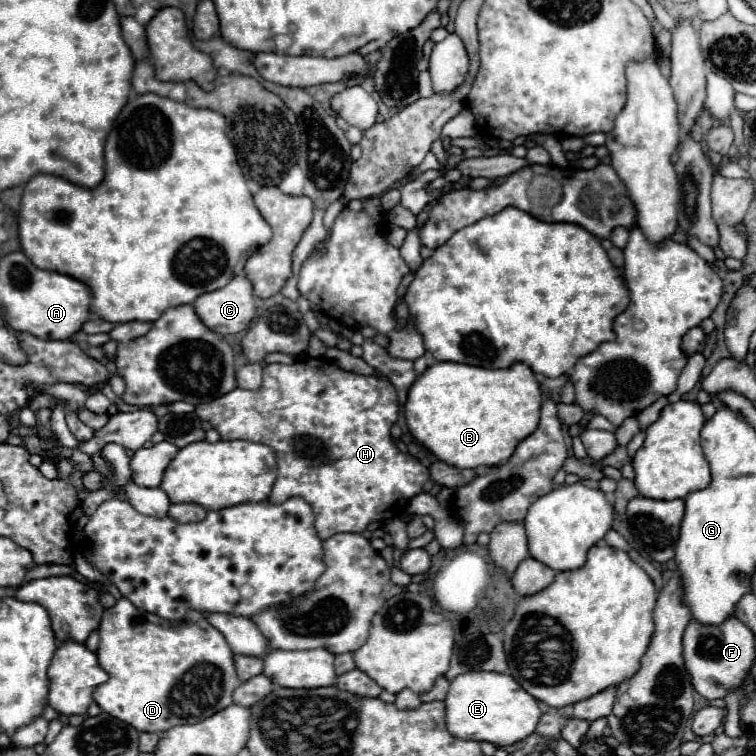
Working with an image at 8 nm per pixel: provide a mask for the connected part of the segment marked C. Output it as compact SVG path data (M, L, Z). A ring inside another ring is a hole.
M238 275L226 287L198 297L194 309L202 323L220 335L244 331L256 317L252 283L246 275Z

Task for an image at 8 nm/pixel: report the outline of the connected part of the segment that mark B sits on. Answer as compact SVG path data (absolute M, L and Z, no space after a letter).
M436 363L408 389L404 415L410 433L440 461L458 469L502 465L518 441L538 427L542 391L526 363L508 369L486 369L466 363Z

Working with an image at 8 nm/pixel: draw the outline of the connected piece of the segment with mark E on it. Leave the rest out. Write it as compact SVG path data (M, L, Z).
M470 671L458 675L450 683L450 691L444 703L446 703L446 725L454 737L488 741L500 747L514 745L524 737L532 735L542 715L538 701L506 673Z

